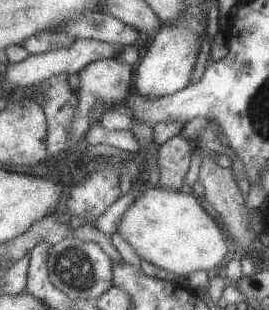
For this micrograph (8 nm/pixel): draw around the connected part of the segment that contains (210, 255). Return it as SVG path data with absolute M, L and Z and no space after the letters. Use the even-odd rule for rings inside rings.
M159 186L144 191L127 207L116 231L131 245L141 260L145 259L178 277L215 269L227 253L225 240L229 239L223 237L224 228L220 228L217 221L205 212L192 191L173 191Z

